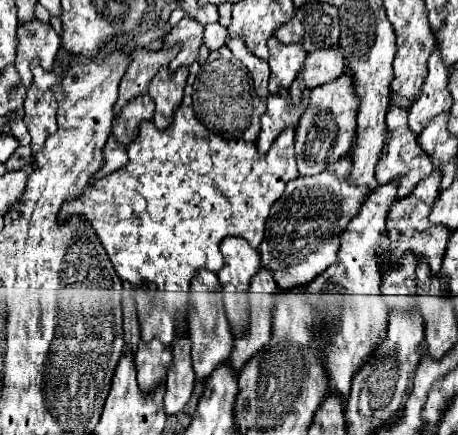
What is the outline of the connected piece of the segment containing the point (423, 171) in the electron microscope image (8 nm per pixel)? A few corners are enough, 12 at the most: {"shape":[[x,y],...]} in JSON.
{"shape":[[392,106],[378,184],[398,180],[404,198],[434,166],[408,126],[408,110]]}

